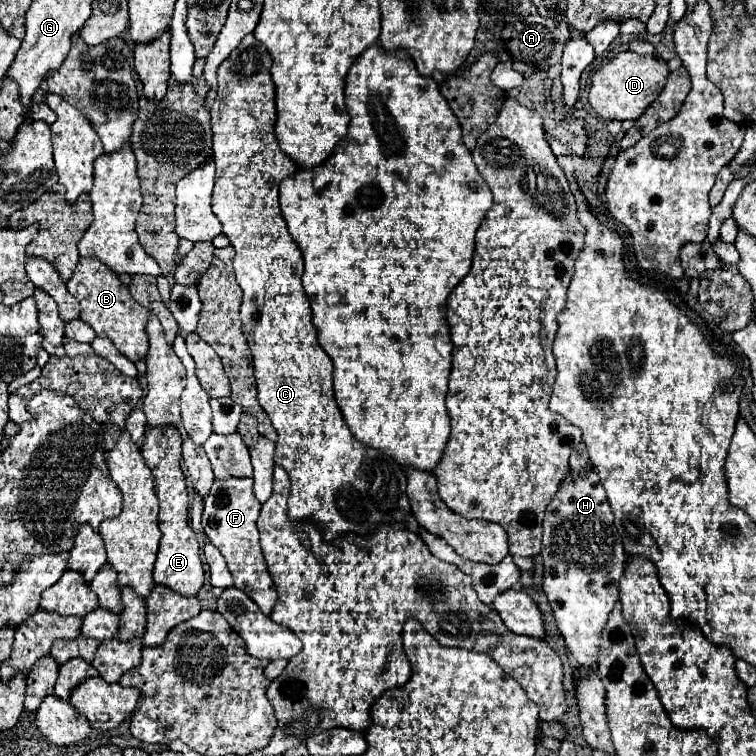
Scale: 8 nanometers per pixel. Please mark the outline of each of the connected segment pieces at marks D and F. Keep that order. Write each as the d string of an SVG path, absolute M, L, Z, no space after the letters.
M622 51L592 77L590 105L602 119L638 119L650 103L662 93L666 77L670 75L668 63L656 55L636 55L634 51Z
M230 477L230 479L216 479L212 483L210 493L204 499L204 513L202 513L202 525L206 537L220 549L224 555L228 569L234 577L234 587L242 589L264 615L270 615L274 603L276 603L276 587L272 583L272 577L268 573L260 541L258 541L258 529L256 519L260 511L260 503L252 493L252 479L250 477Z

